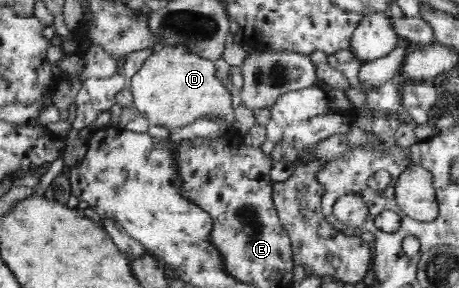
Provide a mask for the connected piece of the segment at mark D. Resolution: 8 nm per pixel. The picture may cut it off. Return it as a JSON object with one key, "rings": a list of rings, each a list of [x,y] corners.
{"rings":[[[182,45],[159,46],[128,79],[134,96],[133,106],[149,124],[156,126],[176,128],[202,119],[234,125],[231,94],[222,79],[215,76],[216,72],[214,62],[192,54]]]}

